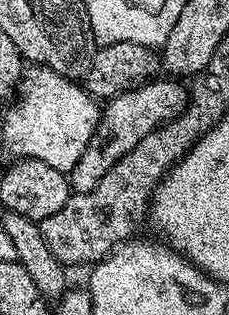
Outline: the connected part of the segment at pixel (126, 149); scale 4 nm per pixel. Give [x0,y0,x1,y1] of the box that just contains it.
[70,77,189,195]

